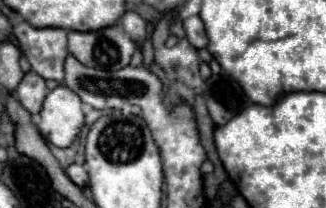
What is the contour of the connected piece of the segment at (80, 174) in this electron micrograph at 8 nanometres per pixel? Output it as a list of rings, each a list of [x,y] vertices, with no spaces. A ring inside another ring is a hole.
[[[72,164],[72,166],[66,168],[66,172],[68,172],[70,180],[72,180],[76,186],[84,188],[84,186],[88,184],[88,172],[86,172],[86,168],[84,168],[82,164]]]

